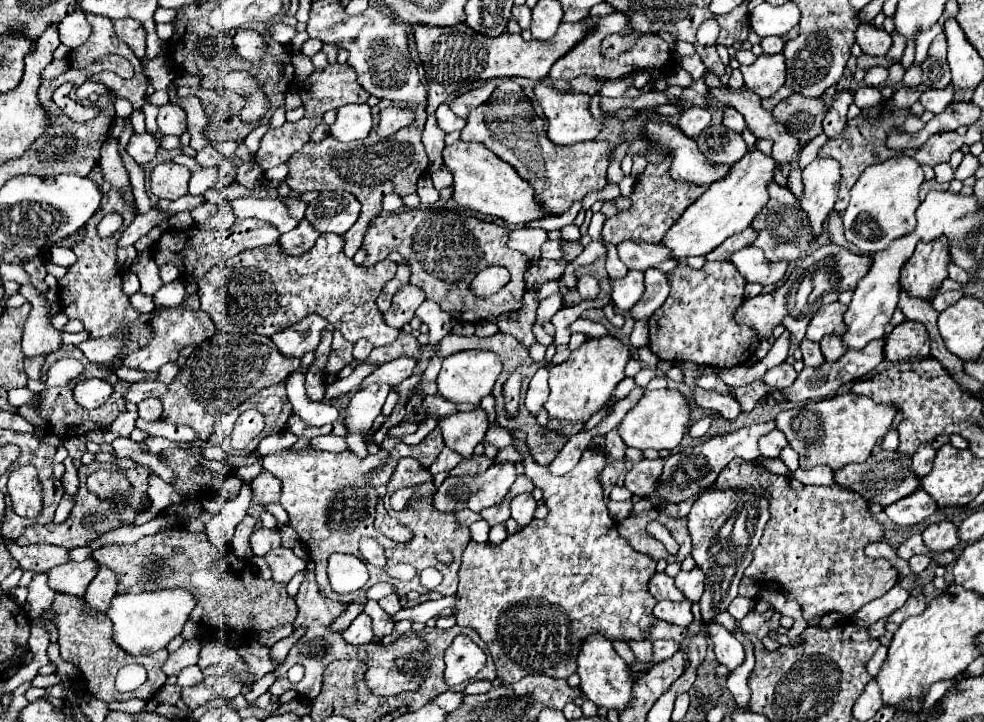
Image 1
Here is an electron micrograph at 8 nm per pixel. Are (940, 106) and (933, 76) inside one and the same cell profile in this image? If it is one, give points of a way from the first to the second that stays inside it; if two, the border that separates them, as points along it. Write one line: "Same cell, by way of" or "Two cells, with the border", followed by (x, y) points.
Two cells, with the border (923, 88), (942, 89), (947, 88), (949, 85), (951, 85)

